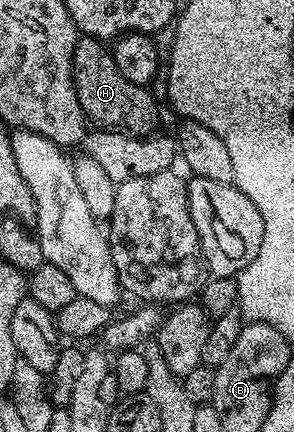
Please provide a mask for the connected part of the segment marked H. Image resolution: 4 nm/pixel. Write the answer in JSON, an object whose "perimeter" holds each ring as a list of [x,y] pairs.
{"perimeter":[[[79,35],[78,45],[74,47],[73,77],[76,98],[80,102],[82,113],[86,116],[87,121],[94,123],[95,120],[98,123],[95,125],[101,126],[103,129],[125,132],[139,138],[151,135],[157,129],[154,127],[158,124],[158,104],[154,101],[153,94],[150,93],[151,89],[136,82],[128,82],[128,78],[124,78],[124,74],[120,74],[120,70],[116,70],[114,53],[103,41],[94,36]]]}

